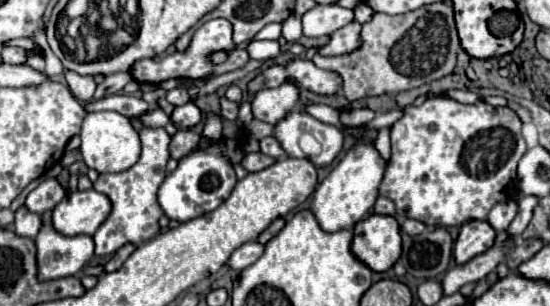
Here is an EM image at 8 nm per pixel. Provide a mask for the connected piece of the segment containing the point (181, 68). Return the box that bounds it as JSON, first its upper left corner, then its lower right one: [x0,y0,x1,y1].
[131,18,249,84]

